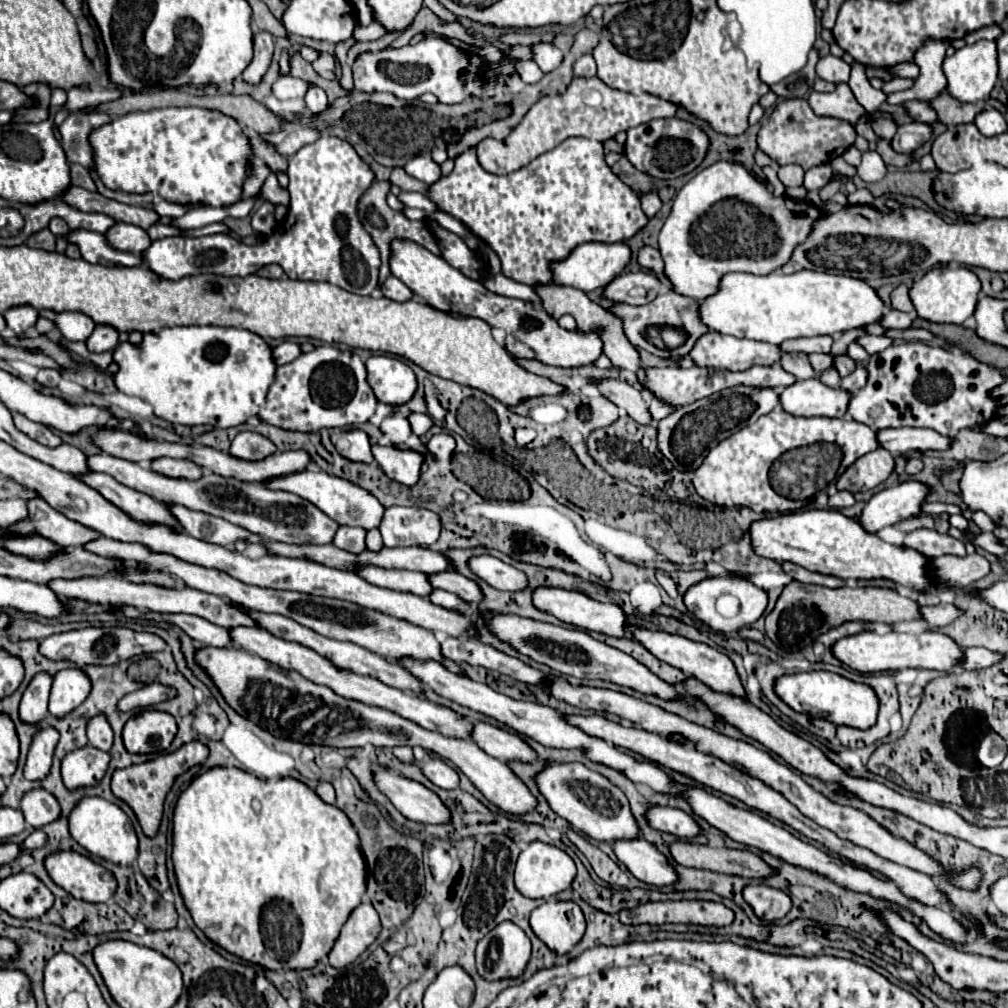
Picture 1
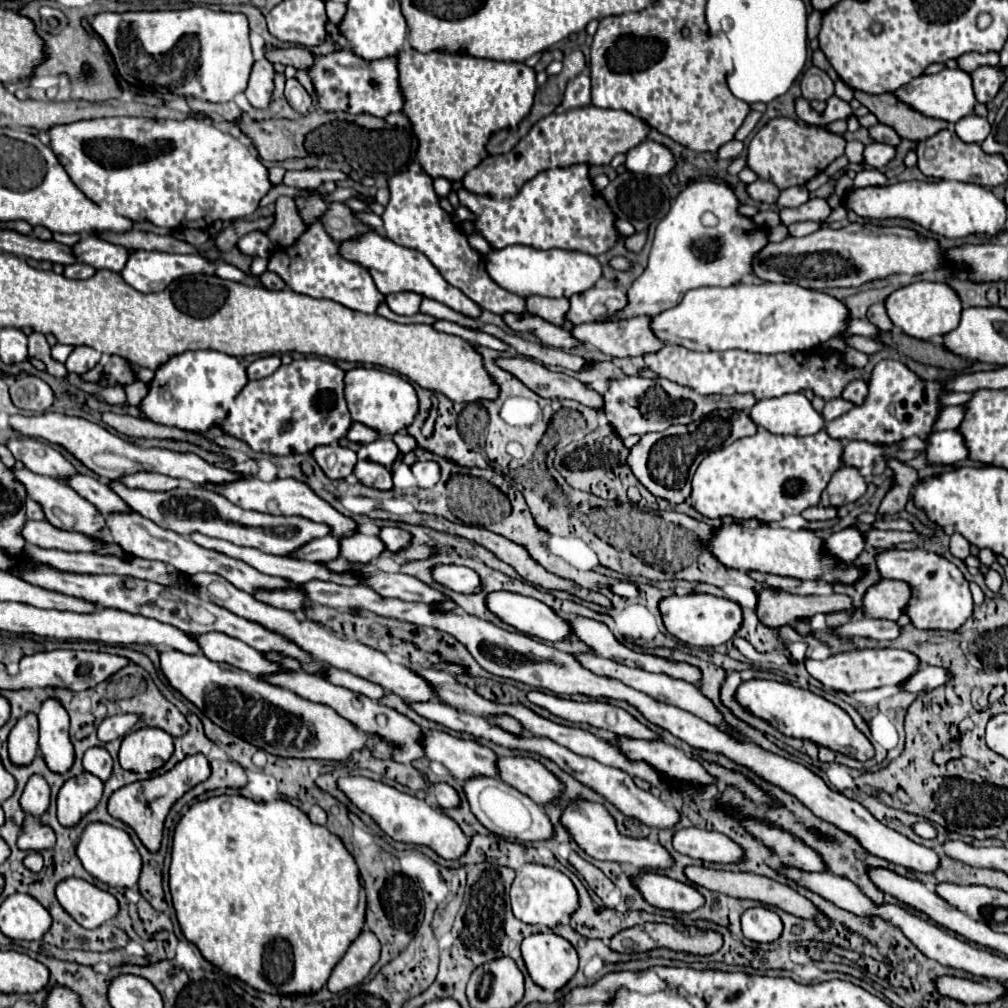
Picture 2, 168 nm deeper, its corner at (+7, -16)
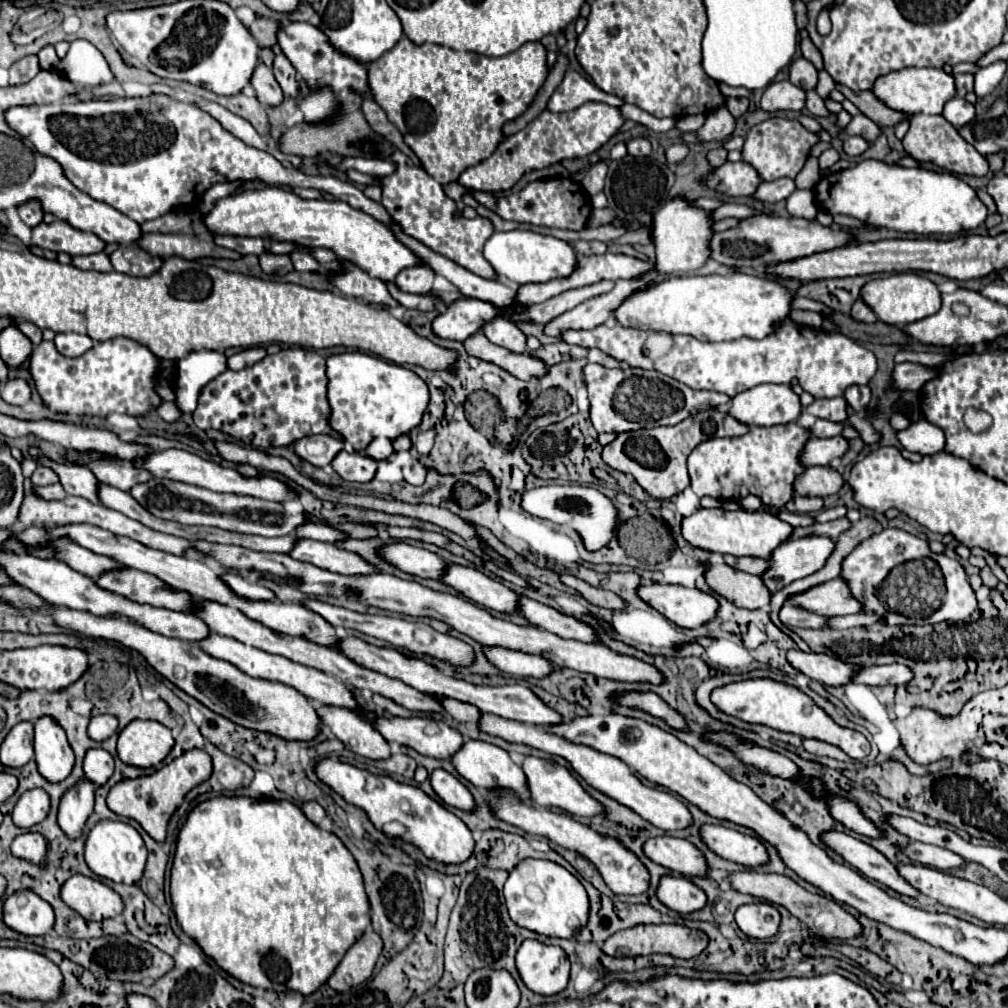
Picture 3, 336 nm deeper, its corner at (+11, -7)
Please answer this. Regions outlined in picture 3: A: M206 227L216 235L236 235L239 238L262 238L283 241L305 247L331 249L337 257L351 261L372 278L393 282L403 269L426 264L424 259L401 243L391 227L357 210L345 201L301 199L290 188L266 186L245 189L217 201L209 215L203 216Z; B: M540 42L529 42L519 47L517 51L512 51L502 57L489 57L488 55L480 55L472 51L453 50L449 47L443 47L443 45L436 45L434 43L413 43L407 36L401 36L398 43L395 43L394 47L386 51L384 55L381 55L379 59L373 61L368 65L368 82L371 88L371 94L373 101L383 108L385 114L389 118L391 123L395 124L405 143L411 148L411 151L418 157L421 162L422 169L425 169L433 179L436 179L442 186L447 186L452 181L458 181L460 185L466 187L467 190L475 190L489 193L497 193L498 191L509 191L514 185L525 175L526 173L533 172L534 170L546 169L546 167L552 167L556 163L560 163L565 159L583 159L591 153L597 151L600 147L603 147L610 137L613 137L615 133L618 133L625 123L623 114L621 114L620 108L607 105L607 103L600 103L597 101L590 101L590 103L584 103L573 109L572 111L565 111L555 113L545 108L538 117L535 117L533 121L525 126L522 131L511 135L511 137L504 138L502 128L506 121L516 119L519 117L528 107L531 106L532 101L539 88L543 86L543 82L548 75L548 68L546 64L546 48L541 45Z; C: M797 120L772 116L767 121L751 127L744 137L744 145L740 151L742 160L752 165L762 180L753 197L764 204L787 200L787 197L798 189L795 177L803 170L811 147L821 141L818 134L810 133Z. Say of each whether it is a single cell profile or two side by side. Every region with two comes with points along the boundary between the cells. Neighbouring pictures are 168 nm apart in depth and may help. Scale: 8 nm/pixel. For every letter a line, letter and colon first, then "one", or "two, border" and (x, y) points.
A: one
B: two, border (504, 139), (486, 159), (473, 166), (469, 166), (457, 178), (458, 180)
C: two, border (793, 180), (790, 177), (781, 177), (762, 182)

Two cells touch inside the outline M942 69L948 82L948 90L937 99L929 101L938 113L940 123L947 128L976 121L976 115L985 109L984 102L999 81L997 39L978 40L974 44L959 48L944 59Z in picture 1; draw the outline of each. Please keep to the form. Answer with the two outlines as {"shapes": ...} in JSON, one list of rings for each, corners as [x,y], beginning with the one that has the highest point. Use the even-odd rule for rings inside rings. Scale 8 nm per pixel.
{"shapes":[[[[982,39],[959,48],[952,56],[947,55],[942,69],[948,82],[950,95],[962,102],[984,104],[994,86],[1000,83],[997,39]]],[[[945,94],[937,99],[929,101],[938,113],[940,123],[944,123],[947,128],[958,126],[958,124],[970,124],[976,121],[976,115],[985,109],[984,104],[962,102],[954,96]]]]}

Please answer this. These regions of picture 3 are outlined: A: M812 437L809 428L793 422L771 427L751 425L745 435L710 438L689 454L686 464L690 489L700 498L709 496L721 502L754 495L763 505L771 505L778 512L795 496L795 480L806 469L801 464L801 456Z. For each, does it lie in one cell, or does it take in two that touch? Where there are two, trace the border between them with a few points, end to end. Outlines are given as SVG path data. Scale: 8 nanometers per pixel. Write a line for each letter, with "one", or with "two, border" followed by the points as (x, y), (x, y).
A: one

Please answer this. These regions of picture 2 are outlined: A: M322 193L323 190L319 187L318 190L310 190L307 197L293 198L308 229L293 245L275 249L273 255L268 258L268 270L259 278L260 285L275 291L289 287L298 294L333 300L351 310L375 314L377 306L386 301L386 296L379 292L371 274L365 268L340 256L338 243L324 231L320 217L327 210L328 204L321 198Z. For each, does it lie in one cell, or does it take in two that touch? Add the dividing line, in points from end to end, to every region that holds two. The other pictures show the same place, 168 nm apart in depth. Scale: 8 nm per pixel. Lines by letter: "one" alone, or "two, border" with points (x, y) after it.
A: two, border (268, 270), (274, 271), (287, 286)

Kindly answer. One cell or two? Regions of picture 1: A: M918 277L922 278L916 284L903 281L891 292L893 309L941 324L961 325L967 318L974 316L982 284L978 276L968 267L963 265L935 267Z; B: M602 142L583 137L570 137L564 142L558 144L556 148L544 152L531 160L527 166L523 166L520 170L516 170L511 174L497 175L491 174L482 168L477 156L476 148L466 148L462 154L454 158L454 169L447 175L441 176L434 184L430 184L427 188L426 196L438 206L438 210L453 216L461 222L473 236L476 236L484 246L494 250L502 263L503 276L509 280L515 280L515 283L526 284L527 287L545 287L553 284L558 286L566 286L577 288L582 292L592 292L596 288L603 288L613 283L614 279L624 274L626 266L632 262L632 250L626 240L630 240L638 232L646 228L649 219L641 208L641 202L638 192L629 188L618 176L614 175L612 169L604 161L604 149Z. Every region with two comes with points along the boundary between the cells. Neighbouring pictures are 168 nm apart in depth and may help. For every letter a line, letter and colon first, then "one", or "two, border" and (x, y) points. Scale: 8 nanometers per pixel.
A: two, border (909, 284), (909, 297), (915, 313)
B: two, border (625, 242), (580, 243), (563, 260), (551, 265), (555, 283)

